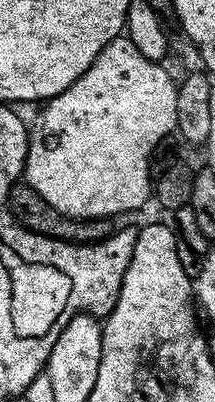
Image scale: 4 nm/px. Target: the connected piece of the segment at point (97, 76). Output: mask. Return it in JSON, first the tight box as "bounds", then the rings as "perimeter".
{"bounds":[23,33,178,219],"perimeter":[[[122,33],[98,53],[94,65],[90,65],[70,89],[58,93],[39,108],[40,116],[30,127],[23,178],[46,205],[54,205],[58,213],[71,219],[112,219],[138,210],[150,199],[154,178],[149,164],[158,144],[177,130],[178,83],[164,66],[163,62],[155,63],[150,57],[142,57],[134,41]]]}

